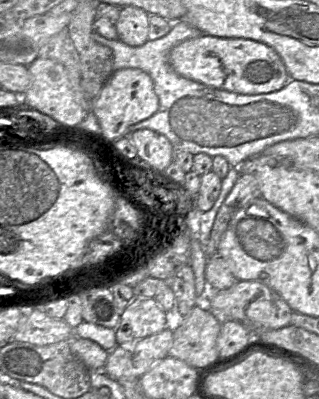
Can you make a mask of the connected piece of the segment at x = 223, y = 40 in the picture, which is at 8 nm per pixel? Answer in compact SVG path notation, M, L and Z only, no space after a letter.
M201 34L174 46L169 61L173 70L185 78L239 94L278 91L290 80L284 62L273 48L262 42L245 38Z

